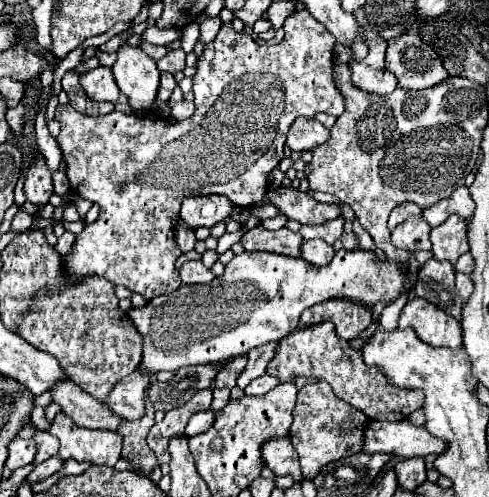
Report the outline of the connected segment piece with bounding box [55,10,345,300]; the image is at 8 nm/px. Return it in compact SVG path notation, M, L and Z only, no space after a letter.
M295 10L287 20L285 20L285 38L283 42L279 42L277 46L259 46L249 34L245 32L235 32L231 24L223 24L215 36L215 40L205 46L205 52L199 56L197 60L197 74L193 76L193 94L195 94L195 114L183 122L177 124L165 124L161 122L159 116L155 114L143 114L143 116L135 116L135 114L123 114L123 112L111 112L107 116L85 116L81 112L77 112L71 106L57 106L55 112L55 120L61 124L61 134L57 138L65 160L67 160L67 178L71 184L73 194L79 194L81 198L87 198L91 202L97 202L101 206L99 218L91 224L85 226L85 230L77 236L75 244L73 244L73 252L69 256L63 258L67 272L73 278L85 278L89 274L97 274L97 276L105 276L109 282L113 284L123 284L127 286L131 292L139 292L143 294L147 300L163 294L163 292L173 292L181 286L179 280L179 272L175 270L175 260L181 256L179 246L173 240L173 224L179 216L179 206L181 200L187 196L207 196L207 194L223 194L227 196L235 206L243 206L249 208L253 204L257 204L265 194L267 194L267 176L269 172L279 164L279 160L283 158L283 146L285 146L285 138L287 138L287 128L291 126L291 120L295 120L297 116L305 116L305 118L313 118L319 112L327 112L333 116L341 116L345 110L345 98L341 94L341 90L337 90L335 86L335 76L333 76L333 46L335 46L335 36L323 28L321 22L317 22L307 10Z

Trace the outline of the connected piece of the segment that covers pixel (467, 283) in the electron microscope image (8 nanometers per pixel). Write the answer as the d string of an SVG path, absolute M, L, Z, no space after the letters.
M457 272L457 276L455 276L455 288L457 288L461 300L467 300L467 296L471 294L471 276Z

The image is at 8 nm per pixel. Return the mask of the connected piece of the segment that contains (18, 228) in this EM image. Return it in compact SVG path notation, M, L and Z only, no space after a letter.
M19 210L19 212L15 214L13 222L11 222L11 230L13 230L13 232L25 232L25 230L29 230L31 222L33 222L33 218L31 218L29 214L25 214L23 210Z

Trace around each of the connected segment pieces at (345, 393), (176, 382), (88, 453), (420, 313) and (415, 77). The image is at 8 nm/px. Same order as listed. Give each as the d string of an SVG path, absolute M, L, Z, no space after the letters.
M331 322L295 328L283 340L279 340L275 356L267 364L267 374L275 376L279 382L295 382L297 376L315 376L319 380L325 380L339 400L361 410L371 420L404 420L413 410L420 409L424 400L421 390L407 392L403 388L395 388L377 368L367 366L361 358L361 350L353 350L349 342L339 338Z
M221 362L181 368L175 372L173 380L165 384L165 388L163 382L155 382L149 388L149 400L155 406L155 410L169 412L173 408L179 408L185 402L189 402L195 392L211 388L211 382L215 380L219 370L221 370Z
M61 412L55 416L49 428L51 436L57 436L61 442L59 456L63 460L87 460L93 464L113 466L121 456L121 434L113 430L91 430L77 426L71 418Z
M415 298L405 304L399 316L399 328L413 328L417 336L431 346L461 348L461 328L455 318L427 300Z
M415 32L389 42L385 68L397 78L403 90L423 90L450 76L443 66L443 58Z

